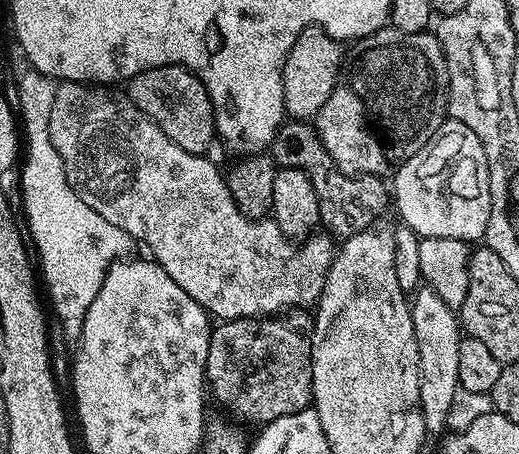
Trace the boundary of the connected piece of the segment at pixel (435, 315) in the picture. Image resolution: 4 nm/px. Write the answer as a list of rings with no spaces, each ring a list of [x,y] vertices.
[[[419,287],[414,295],[410,313],[417,342],[421,410],[427,433],[434,436],[445,431],[448,409],[452,398],[459,391],[459,342],[462,328],[455,311],[442,302],[442,298],[430,287]]]

